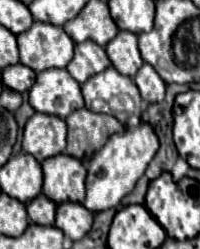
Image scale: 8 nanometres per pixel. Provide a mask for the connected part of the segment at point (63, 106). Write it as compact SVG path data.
M67 69L41 71L29 89L29 103L39 113L65 119L69 113L83 107L81 85Z

